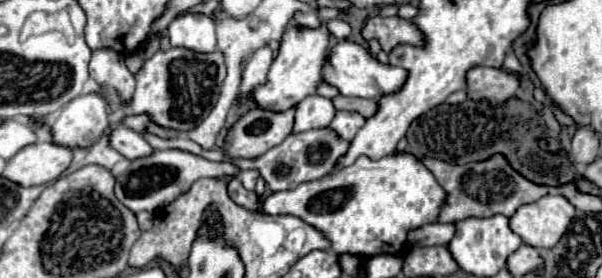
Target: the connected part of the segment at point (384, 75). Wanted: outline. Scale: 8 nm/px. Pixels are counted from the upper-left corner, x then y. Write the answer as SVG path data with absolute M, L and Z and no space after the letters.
M342 40L338 42L328 56L328 66L332 66L334 72L324 72L324 82L330 86L336 86L342 96L360 96L360 98L378 98L386 92L396 92L404 80L406 80L406 70L404 68L394 68L394 66L384 66L376 58L368 54L366 48L362 48L356 42Z

